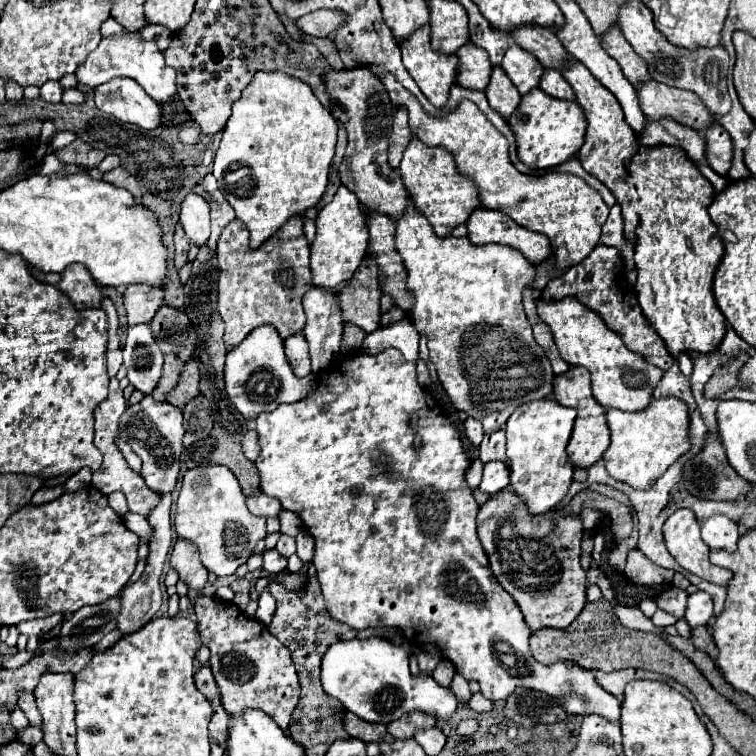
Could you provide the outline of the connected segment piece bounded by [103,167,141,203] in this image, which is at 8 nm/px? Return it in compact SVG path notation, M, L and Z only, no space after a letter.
M117 167L117 169L109 171L109 173L105 173L103 181L111 183L111 185L117 185L117 187L125 187L135 197L135 201L141 203L141 189L139 189L137 179L129 171L125 171L123 167Z

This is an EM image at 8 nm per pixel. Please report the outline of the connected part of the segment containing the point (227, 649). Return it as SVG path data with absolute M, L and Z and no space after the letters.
M197 595L193 609L197 615L197 633L201 643L211 651L209 667L219 687L225 711L233 715L241 713L245 707L259 709L287 733L291 713L299 701L299 679L289 649L273 637L263 623L247 617L245 611L229 601Z

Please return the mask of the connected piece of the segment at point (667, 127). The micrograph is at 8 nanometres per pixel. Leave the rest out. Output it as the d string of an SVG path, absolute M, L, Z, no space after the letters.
M647 121L645 131L639 135L639 143L643 147L659 147L659 145L673 145L681 147L693 163L705 161L705 139L689 127L683 127L675 121Z

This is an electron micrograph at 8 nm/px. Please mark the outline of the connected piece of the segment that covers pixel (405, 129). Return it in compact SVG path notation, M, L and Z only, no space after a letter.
M399 107L397 109L397 115L395 115L395 121L393 121L393 133L389 137L389 165L393 169L399 169L403 151L409 145L409 141L413 139L407 121L409 121L407 109L405 107Z

